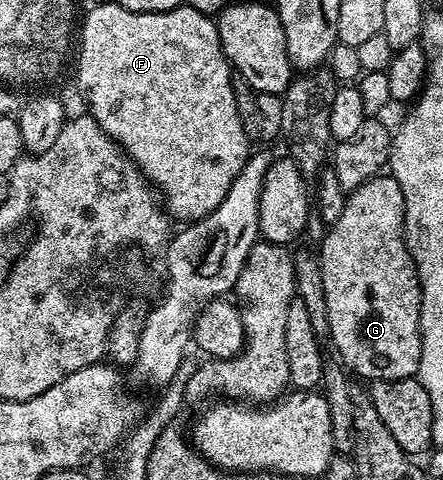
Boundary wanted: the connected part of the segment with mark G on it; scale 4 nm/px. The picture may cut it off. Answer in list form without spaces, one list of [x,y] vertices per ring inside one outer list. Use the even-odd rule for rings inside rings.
[[[381,173],[375,179],[366,181],[356,191],[351,192],[344,200],[342,215],[338,221],[327,228],[326,234],[319,244],[320,272],[322,273],[322,285],[326,293],[326,313],[330,317],[330,343],[336,346],[340,354],[339,362],[353,376],[361,375],[367,381],[378,379],[411,379],[420,369],[420,278],[416,276],[416,266],[408,252],[408,246],[404,240],[404,198],[398,181],[391,174]]]

